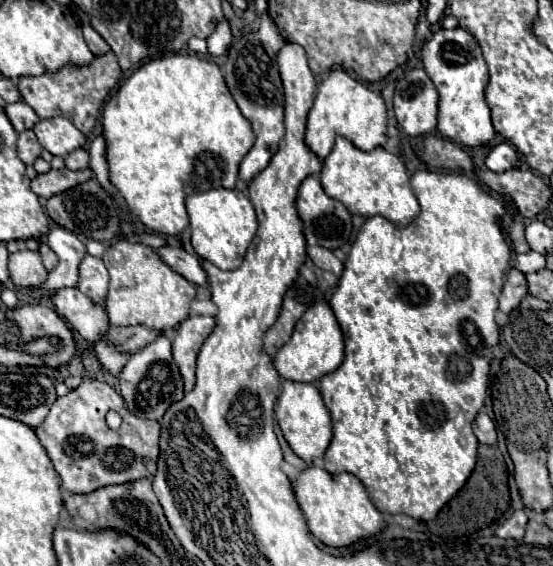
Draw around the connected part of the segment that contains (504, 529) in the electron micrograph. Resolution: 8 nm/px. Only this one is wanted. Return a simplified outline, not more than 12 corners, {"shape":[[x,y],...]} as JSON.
{"shape":[[515,511],[495,531],[497,537],[521,539],[527,515]]}

